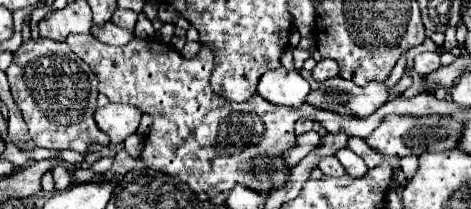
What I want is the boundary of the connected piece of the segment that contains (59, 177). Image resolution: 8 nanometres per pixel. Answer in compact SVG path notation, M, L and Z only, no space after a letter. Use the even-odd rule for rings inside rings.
M55 167L53 171L51 171L51 175L53 175L53 183L55 183L55 189L57 191L63 191L63 189L69 189L71 187L71 175L69 175L69 171L67 169L63 169L63 167Z

